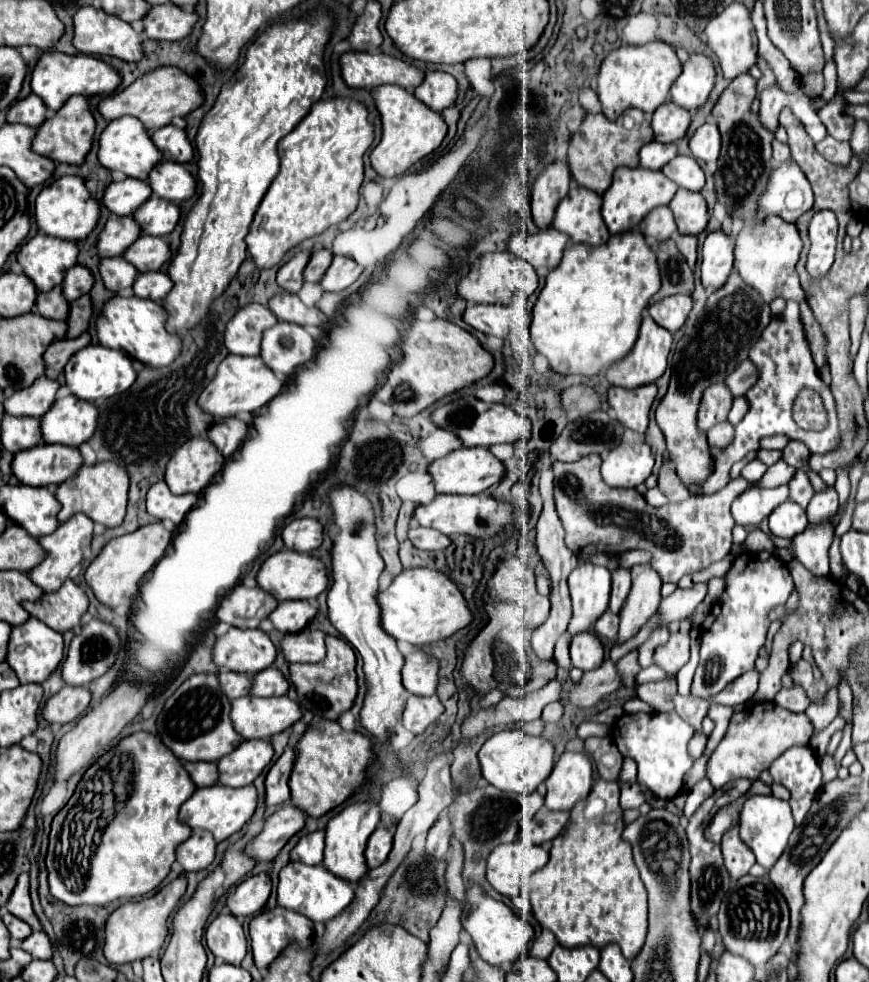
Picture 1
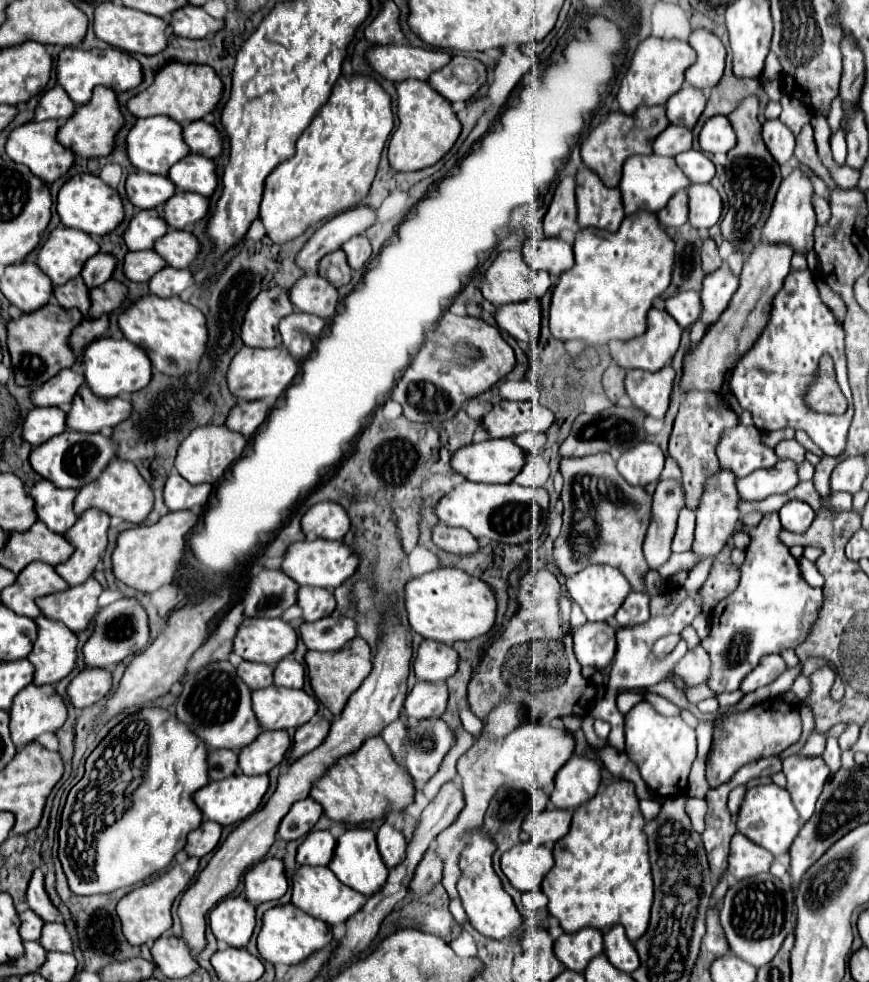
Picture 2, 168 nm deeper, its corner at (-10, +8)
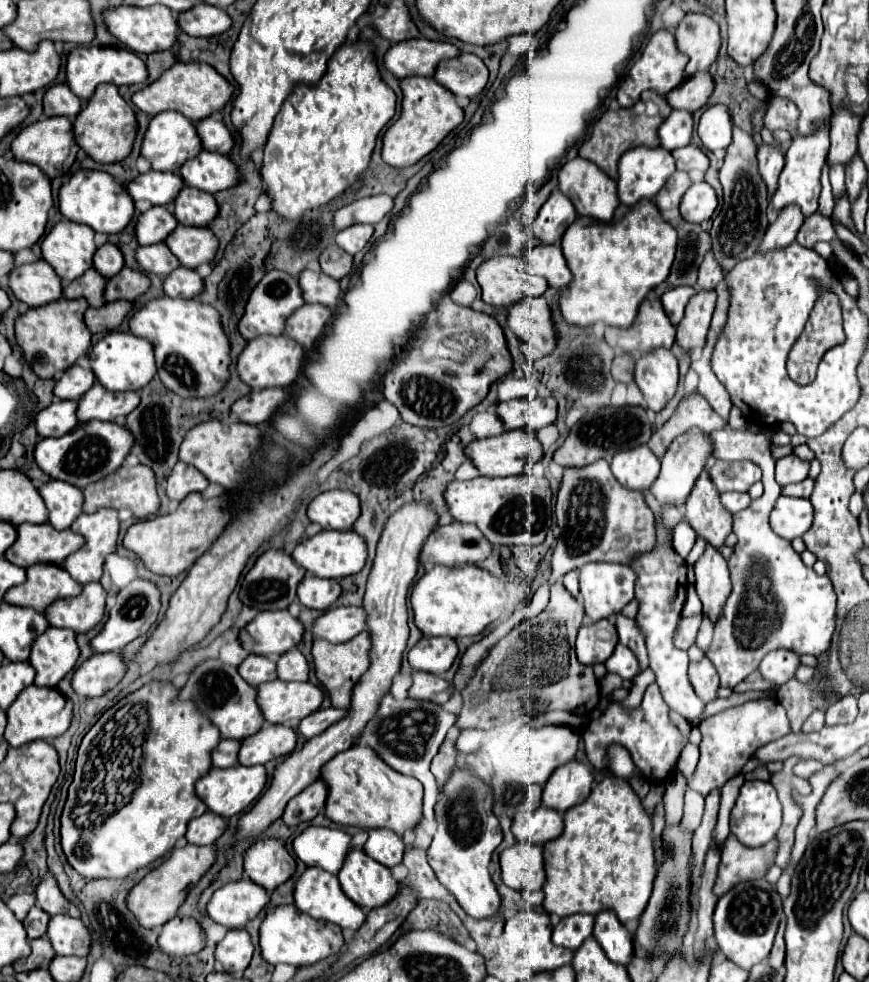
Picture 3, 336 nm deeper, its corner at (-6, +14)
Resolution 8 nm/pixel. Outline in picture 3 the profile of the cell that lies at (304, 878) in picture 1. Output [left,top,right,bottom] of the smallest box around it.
[294,867,366,929]

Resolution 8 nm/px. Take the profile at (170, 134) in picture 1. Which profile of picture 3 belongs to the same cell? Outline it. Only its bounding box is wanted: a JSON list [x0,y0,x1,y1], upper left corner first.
[196,117,234,153]

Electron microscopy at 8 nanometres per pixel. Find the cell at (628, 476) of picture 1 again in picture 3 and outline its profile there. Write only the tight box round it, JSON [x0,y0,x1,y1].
[610,445,660,491]

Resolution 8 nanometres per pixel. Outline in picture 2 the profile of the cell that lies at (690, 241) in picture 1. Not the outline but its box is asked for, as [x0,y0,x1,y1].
[702,235,722,273]

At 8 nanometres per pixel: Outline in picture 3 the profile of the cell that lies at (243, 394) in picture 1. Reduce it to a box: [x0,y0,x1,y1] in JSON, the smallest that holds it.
[238,335,304,391]

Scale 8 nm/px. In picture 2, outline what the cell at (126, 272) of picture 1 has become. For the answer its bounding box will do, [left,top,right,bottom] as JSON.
[124,251,166,281]

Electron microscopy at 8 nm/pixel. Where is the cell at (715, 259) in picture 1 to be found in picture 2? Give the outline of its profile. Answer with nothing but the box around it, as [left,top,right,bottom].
[700,265,740,327]

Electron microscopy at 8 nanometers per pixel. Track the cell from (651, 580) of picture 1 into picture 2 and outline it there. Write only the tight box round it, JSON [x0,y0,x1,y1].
[644,481,684,571]

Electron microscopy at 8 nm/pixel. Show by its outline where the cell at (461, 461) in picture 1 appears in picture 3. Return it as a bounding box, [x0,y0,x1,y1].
[466,429,534,477]

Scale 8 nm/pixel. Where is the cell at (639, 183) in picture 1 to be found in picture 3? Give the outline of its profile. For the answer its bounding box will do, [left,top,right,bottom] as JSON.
[618,147,676,205]

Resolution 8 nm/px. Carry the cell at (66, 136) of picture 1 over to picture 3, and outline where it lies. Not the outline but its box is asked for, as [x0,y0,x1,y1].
[74,85,136,163]

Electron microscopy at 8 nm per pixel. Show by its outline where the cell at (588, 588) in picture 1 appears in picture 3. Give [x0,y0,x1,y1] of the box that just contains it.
[580,563,634,621]

